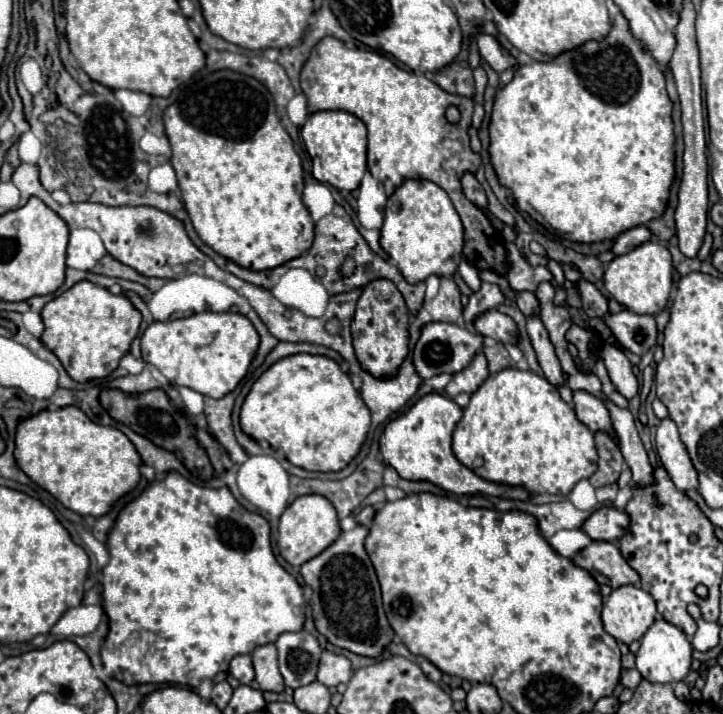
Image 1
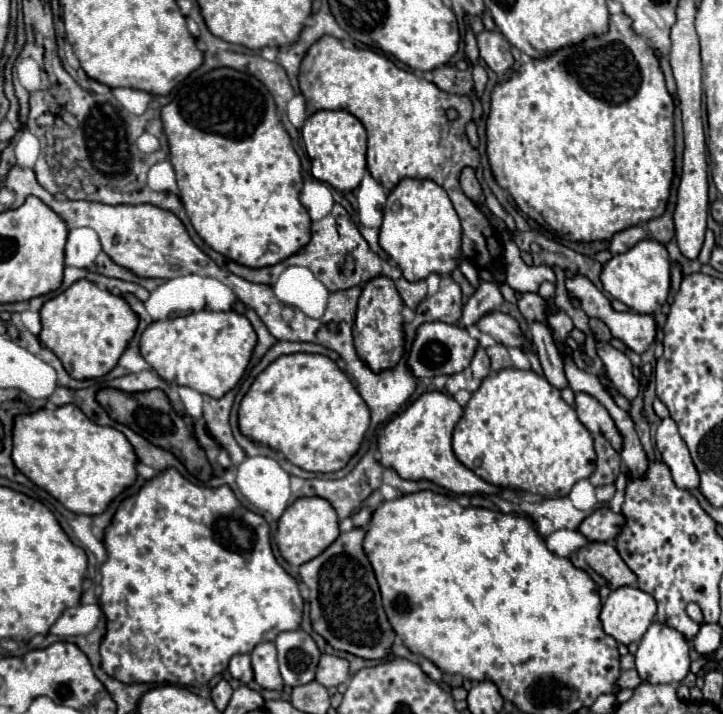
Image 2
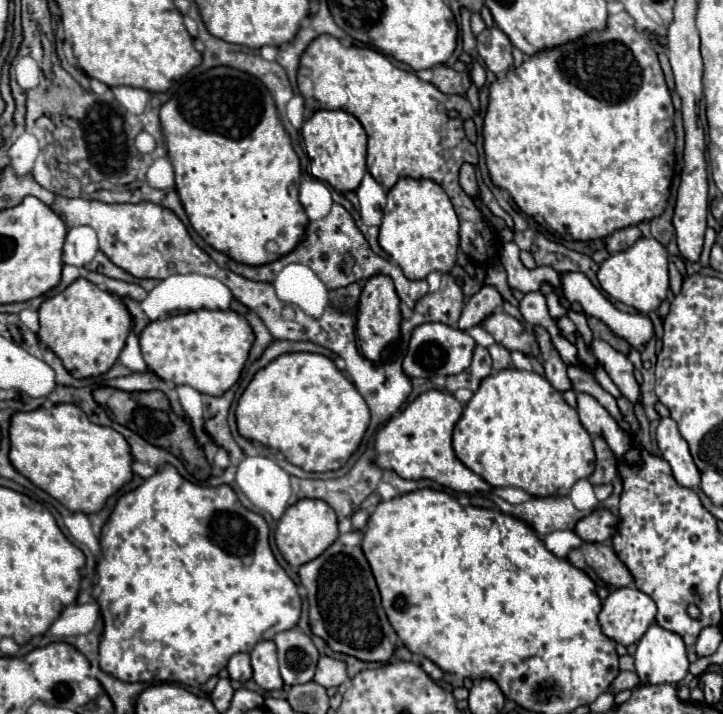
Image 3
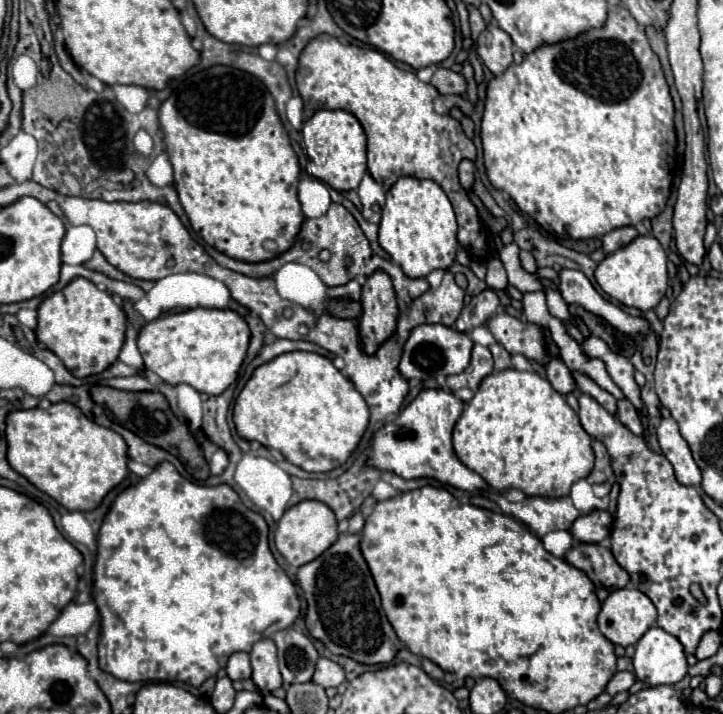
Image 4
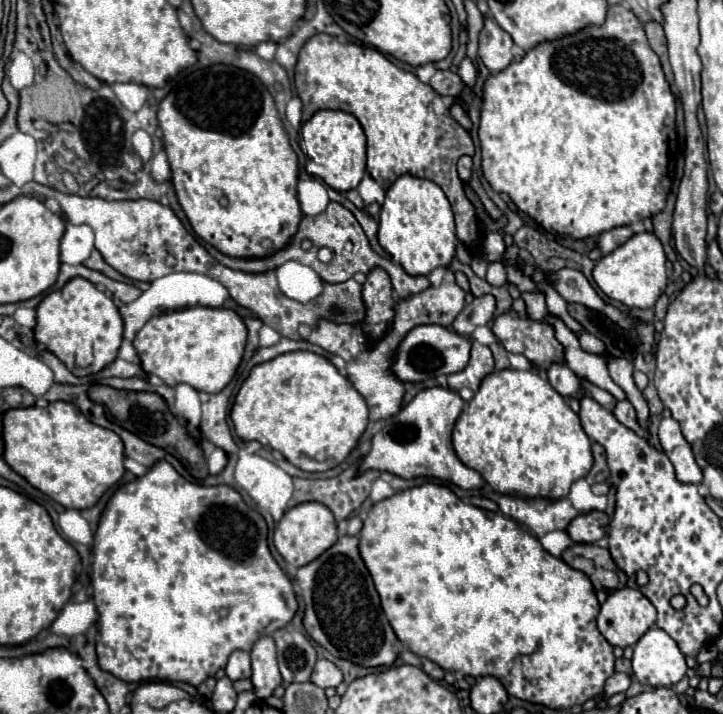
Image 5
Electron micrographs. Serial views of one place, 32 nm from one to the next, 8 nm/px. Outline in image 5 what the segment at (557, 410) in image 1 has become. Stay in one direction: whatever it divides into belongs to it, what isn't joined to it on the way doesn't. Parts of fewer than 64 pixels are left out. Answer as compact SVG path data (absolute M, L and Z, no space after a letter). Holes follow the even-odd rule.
M506 368L488 374L474 398L464 406L464 412L456 420L452 442L458 458L472 470L476 470L496 492L522 494L524 498L566 498L572 482L584 478L592 468L590 438L580 426L578 414L568 406L548 380L538 372L522 372Z

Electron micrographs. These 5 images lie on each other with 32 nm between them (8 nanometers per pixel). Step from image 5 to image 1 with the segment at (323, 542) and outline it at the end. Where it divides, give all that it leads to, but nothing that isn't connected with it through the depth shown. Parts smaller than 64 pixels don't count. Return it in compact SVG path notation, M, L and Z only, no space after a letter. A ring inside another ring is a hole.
M306 494L306 496L298 496L280 516L278 550L286 562L290 562L292 566L300 566L310 558L318 556L322 550L326 550L338 536L340 536L340 526L332 504L328 504L324 496Z

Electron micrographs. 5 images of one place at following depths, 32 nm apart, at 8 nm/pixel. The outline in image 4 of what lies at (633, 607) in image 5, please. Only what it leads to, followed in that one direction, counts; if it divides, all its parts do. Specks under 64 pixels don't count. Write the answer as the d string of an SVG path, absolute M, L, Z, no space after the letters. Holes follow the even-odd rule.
M636 588L612 590L598 614L602 634L620 646L636 644L656 624L656 606Z

